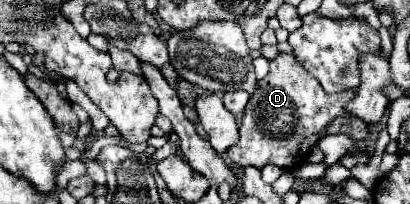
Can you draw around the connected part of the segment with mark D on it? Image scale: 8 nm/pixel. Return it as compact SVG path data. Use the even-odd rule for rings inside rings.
M280 53L270 61L270 73L258 81L256 91L250 95L240 123L240 139L234 147L230 147L228 155L242 167L254 165L262 169L272 163L280 169L294 169L300 161L304 161L306 153L328 135L326 129L336 117L356 119L346 111L346 103L350 103L356 95L358 89L334 95L326 93L318 79L314 79L294 55Z

